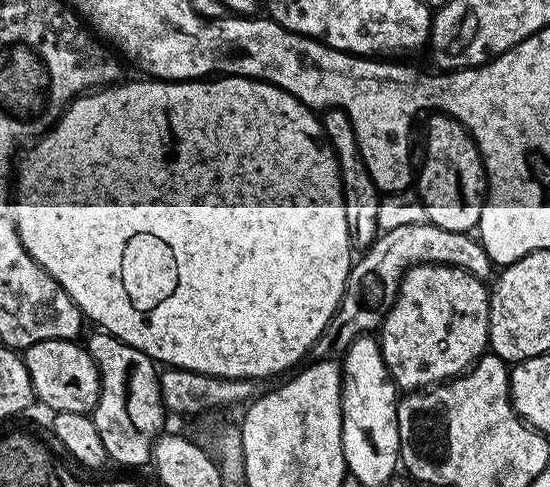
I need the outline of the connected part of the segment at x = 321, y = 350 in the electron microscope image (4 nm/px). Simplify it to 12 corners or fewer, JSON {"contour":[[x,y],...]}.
{"contour":[[410,223],[355,258],[311,356],[343,355],[375,334],[405,271],[494,273],[479,236]]}

